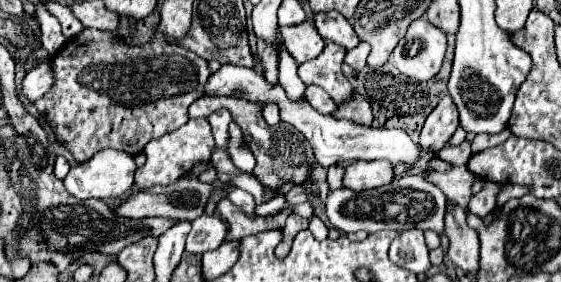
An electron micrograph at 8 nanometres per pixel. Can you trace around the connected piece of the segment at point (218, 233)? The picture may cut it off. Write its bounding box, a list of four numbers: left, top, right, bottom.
[186,216,228,254]

